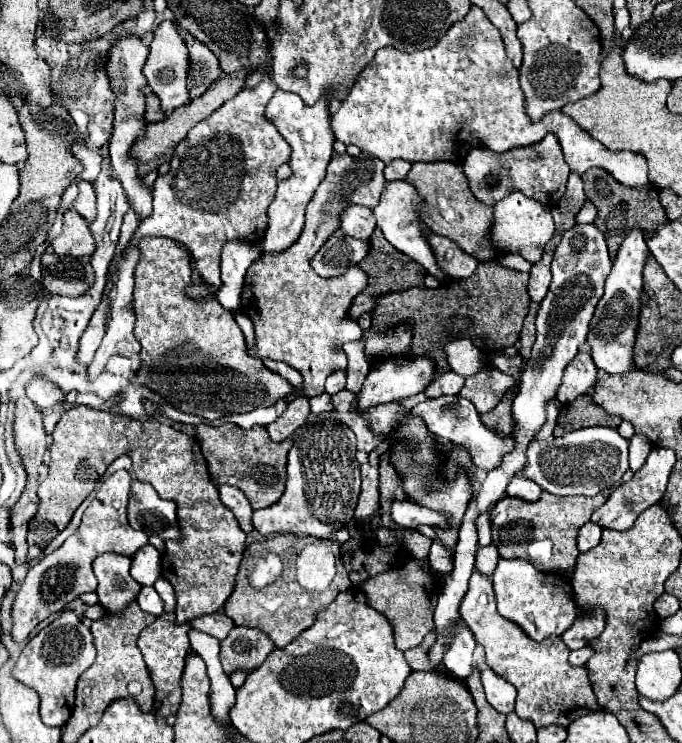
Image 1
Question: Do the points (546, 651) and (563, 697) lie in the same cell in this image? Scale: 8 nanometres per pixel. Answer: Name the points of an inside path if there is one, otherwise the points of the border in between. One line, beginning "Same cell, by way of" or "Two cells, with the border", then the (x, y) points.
Same cell, by way of (548, 662), (558, 688)

